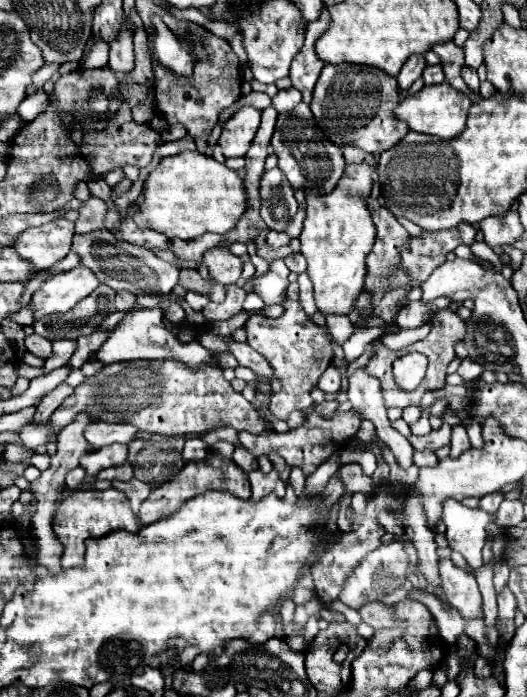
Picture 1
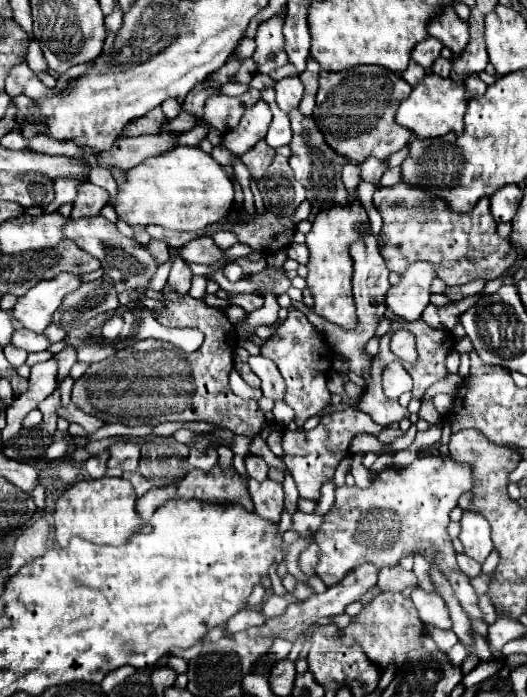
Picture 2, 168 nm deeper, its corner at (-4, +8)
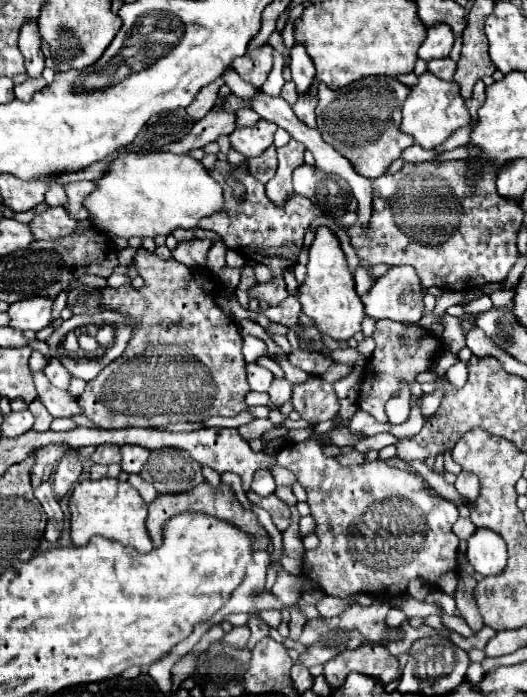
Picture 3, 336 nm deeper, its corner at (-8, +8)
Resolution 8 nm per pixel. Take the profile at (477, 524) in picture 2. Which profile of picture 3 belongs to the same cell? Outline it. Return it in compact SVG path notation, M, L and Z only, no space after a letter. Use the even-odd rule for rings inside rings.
M477 528L467 540L467 560L483 576L499 574L507 564L507 548L503 538L489 528Z

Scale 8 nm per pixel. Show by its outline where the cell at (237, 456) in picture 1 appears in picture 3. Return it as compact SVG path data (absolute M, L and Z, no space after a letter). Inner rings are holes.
M259 470L259 472L255 472L251 490L257 492L259 496L269 496L269 494L273 494L273 492L275 492L275 480L273 480L271 472L269 472L269 470Z

